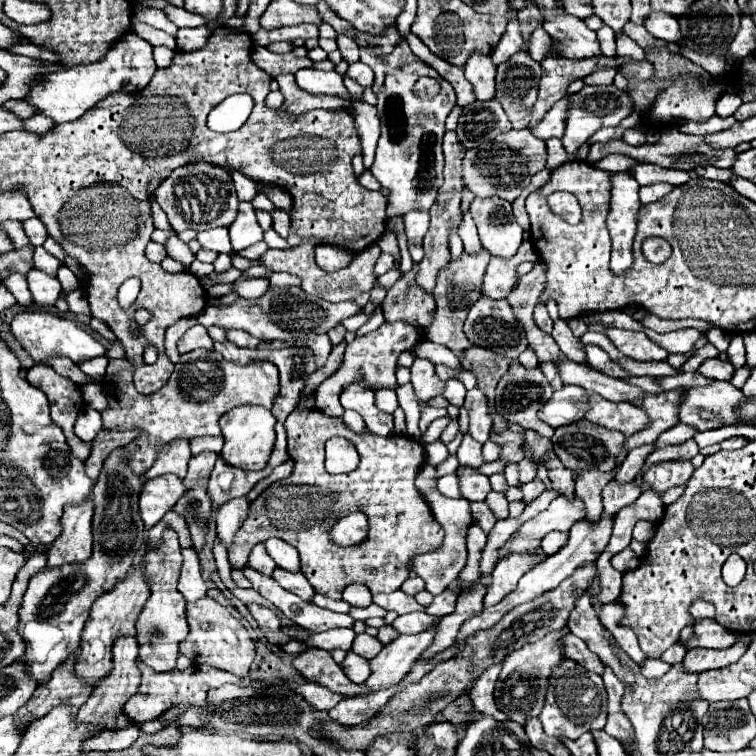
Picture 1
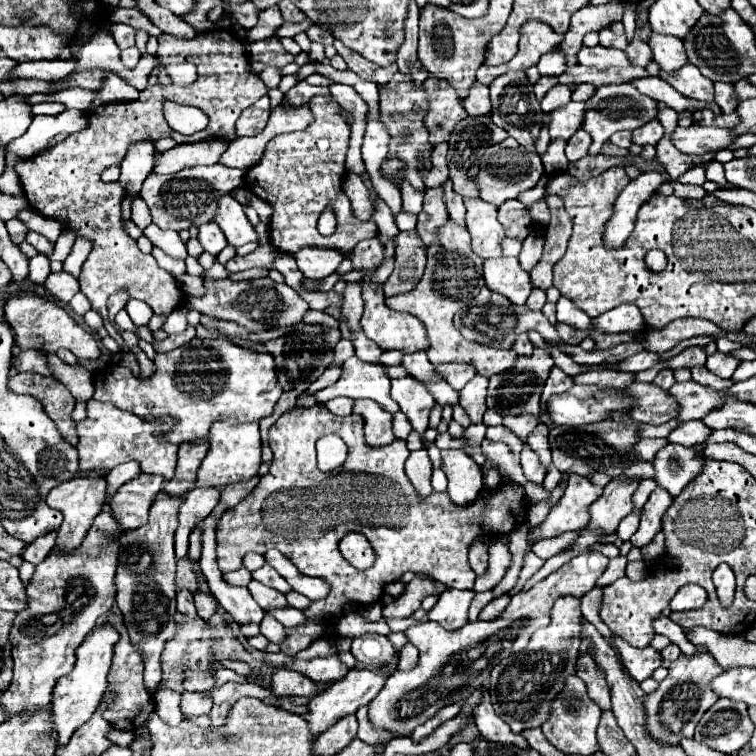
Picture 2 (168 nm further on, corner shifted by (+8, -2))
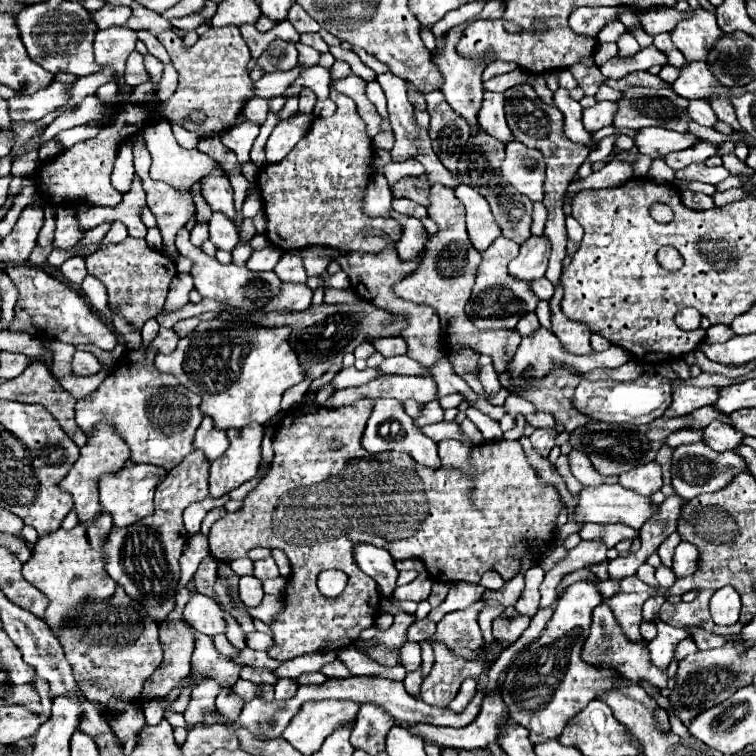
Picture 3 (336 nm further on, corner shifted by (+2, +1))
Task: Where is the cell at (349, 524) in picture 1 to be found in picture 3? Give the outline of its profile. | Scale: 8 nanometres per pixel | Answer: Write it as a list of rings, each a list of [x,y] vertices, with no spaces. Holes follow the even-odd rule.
[[[357,542],[353,548],[353,558],[357,562],[357,566],[371,576],[377,586],[379,592],[383,596],[391,596],[395,590],[395,580],[397,580],[397,568],[391,560],[391,554],[383,548],[377,548],[373,544],[365,544],[365,542]]]

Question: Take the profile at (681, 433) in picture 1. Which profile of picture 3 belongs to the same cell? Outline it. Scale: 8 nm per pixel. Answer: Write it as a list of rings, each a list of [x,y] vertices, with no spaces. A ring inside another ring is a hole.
[[[713,420],[709,426],[703,428],[703,442],[711,450],[733,450],[741,444],[741,438],[741,432],[735,432],[735,428],[721,420]]]

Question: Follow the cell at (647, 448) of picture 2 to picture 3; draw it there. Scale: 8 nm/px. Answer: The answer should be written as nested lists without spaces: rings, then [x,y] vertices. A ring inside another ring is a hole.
[[[677,430],[665,440],[665,446],[677,448],[679,444],[689,444],[689,442],[699,442],[699,440],[701,440],[701,432],[697,430]]]

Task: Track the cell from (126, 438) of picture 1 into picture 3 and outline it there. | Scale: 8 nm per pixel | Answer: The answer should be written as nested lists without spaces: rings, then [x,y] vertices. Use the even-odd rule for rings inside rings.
[[[161,328],[149,348],[141,346],[139,350],[127,352],[127,356],[115,366],[115,370],[111,370],[97,392],[85,400],[77,400],[75,420],[85,436],[91,436],[93,426],[105,420],[129,446],[131,462],[163,466],[167,472],[193,452],[191,436],[203,420],[199,412],[199,396],[187,392],[187,388],[179,388],[179,382],[173,376],[163,376],[153,366],[153,356],[157,352],[173,352],[177,340],[179,338],[173,330]]]

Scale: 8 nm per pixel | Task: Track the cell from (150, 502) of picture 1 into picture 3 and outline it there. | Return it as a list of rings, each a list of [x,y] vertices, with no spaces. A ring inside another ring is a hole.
[[[131,464],[115,474],[105,474],[99,480],[99,500],[103,504],[103,510],[113,516],[113,524],[123,528],[149,516],[153,512],[153,492],[165,476],[167,476],[165,468],[151,464]]]

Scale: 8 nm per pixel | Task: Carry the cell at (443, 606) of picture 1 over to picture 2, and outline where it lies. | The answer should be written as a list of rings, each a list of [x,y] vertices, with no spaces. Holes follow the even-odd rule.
[[[445,589],[439,595],[435,607],[429,611],[429,619],[449,631],[457,631],[457,627],[463,627],[467,623],[467,609],[473,597],[475,597],[473,591]]]

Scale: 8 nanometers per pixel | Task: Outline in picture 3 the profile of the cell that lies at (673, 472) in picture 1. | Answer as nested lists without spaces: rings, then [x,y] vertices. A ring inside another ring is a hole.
[[[703,442],[683,444],[673,450],[673,464],[671,464],[673,482],[671,484],[683,500],[693,500],[695,496],[699,496],[703,492],[717,492],[719,488],[729,484],[729,480],[731,480],[731,476],[735,476],[735,472],[743,472],[743,470],[747,470],[747,466],[745,466],[743,458],[737,456],[735,452],[715,452],[715,450],[707,448]]]

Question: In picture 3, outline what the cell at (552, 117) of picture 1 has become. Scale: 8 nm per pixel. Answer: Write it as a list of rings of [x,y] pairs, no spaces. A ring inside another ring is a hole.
[[[597,102],[595,106],[583,110],[583,126],[587,132],[611,126],[613,114],[615,114],[615,102]]]

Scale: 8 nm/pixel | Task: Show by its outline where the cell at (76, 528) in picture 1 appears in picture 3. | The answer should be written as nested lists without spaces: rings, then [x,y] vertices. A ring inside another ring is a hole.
[[[99,424],[95,426],[95,432],[91,434],[91,438],[87,440],[87,444],[81,448],[81,456],[79,460],[71,466],[69,474],[59,482],[59,490],[61,492],[67,492],[71,494],[73,498],[73,506],[75,506],[75,512],[79,516],[79,522],[85,524],[85,522],[91,522],[91,520],[97,520],[97,516],[103,512],[103,506],[99,502],[99,494],[97,494],[97,482],[103,474],[113,474],[113,472],[119,472],[125,462],[129,460],[129,448],[127,444],[117,436],[117,432],[109,426],[109,424]]]

